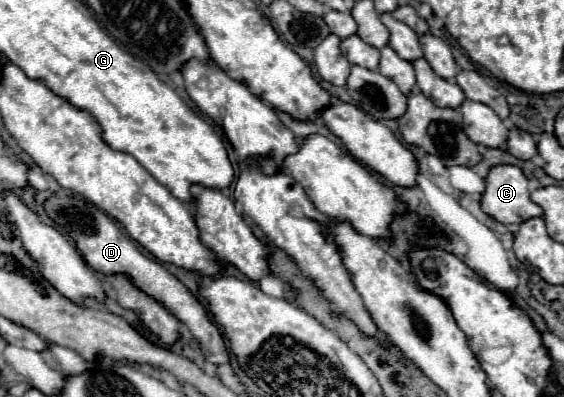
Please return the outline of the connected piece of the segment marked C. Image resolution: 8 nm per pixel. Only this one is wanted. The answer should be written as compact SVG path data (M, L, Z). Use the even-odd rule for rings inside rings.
M494 165L488 171L486 191L482 193L482 211L504 225L542 215L542 207L530 199L528 179L516 165Z

